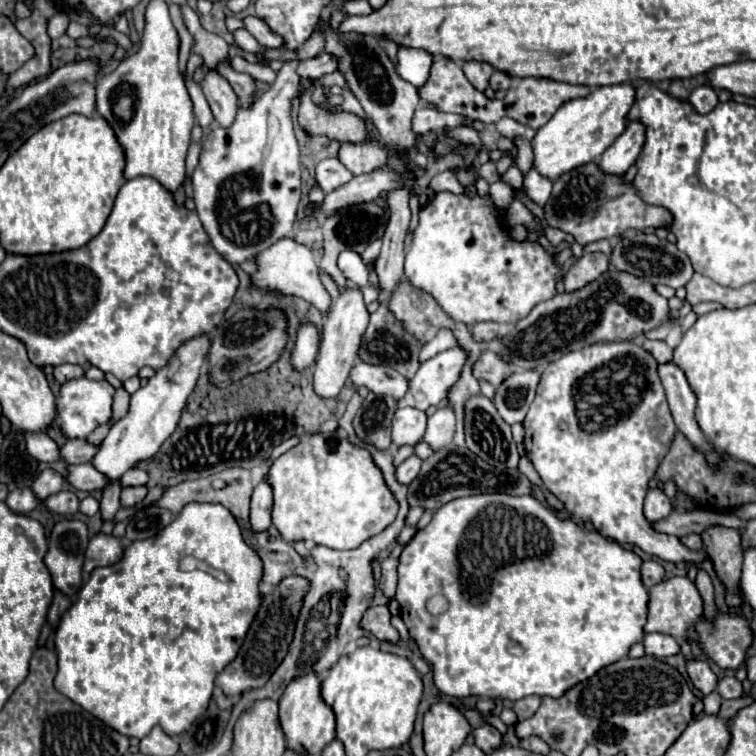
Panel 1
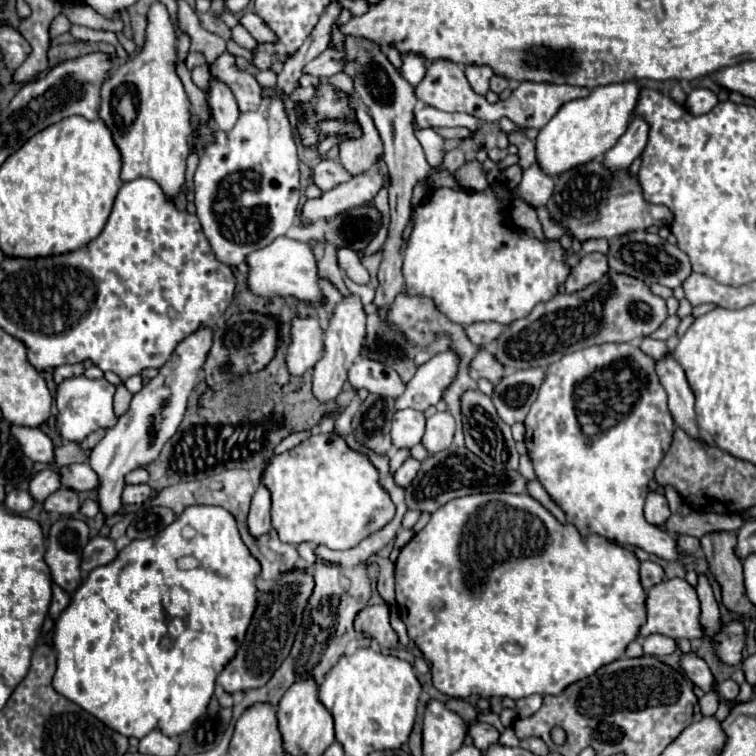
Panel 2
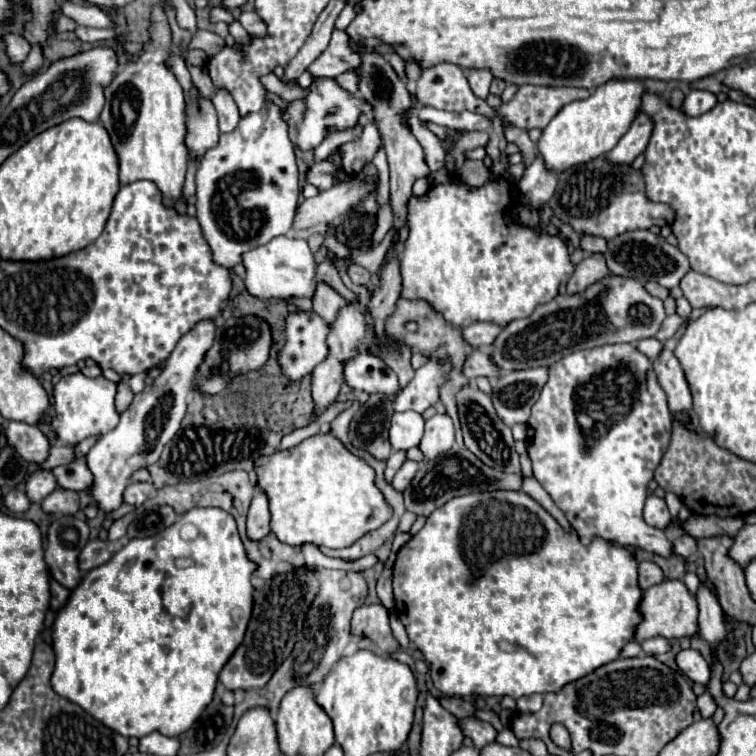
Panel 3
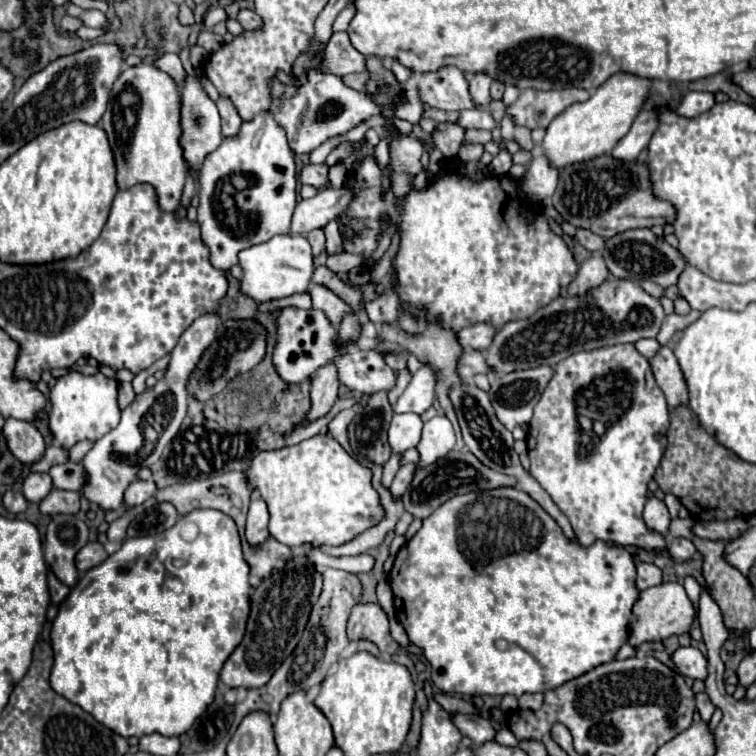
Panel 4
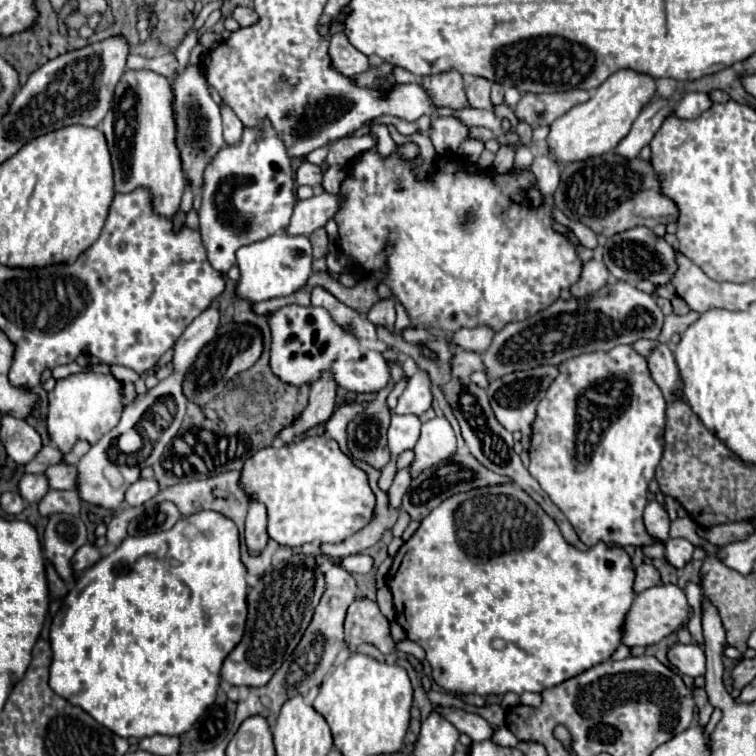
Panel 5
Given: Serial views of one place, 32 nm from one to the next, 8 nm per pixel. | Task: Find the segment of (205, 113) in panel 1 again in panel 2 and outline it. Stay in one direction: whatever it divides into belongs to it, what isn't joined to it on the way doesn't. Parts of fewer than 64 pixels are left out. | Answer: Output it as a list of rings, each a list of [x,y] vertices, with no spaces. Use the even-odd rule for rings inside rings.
[[[178,64],[178,76],[180,76],[180,80],[182,80],[182,84],[184,84],[190,100],[192,100],[192,112],[194,112],[194,116],[198,116],[200,124],[208,124],[210,112],[208,112],[208,104],[206,104],[204,92],[190,80],[190,72],[188,72],[188,68],[184,64]]]

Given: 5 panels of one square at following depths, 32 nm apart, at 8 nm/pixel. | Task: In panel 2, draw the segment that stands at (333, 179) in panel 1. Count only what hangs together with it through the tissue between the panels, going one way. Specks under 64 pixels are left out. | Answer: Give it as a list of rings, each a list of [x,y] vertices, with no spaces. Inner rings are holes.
[[[322,160],[314,168],[314,176],[312,178],[314,178],[314,184],[322,192],[328,192],[328,190],[332,190],[338,184],[348,182],[352,178],[352,174],[346,172],[346,168],[340,162],[336,162],[336,160]]]

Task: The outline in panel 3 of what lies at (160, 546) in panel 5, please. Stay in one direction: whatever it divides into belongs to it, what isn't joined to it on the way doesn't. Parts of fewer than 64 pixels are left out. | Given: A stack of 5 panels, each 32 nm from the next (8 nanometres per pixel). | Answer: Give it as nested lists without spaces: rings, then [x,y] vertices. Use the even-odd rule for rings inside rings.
[[[190,508],[188,512],[178,516],[178,520],[170,528],[156,534],[154,540],[152,538],[130,540],[128,546],[124,546],[120,552],[114,554],[112,568],[98,566],[90,570],[80,582],[80,586],[72,592],[68,604],[60,610],[54,622],[54,632],[52,632],[54,652],[56,652],[52,688],[60,696],[72,700],[74,704],[80,704],[80,708],[96,716],[96,720],[100,720],[104,726],[112,728],[114,732],[120,732],[126,738],[130,736],[142,738],[154,730],[162,732],[164,736],[178,736],[186,732],[198,720],[198,716],[206,710],[206,706],[212,702],[216,680],[218,680],[222,666],[228,662],[228,658],[234,654],[234,650],[244,640],[244,632],[246,632],[248,620],[252,616],[252,606],[254,606],[254,586],[250,582],[254,572],[256,572],[256,564],[246,554],[246,548],[236,530],[236,522],[222,508]]]

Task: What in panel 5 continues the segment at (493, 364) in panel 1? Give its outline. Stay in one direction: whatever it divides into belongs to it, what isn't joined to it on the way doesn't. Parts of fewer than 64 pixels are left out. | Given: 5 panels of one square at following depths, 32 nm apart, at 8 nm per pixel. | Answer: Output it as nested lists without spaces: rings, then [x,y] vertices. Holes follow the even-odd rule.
[[[460,350],[460,352],[456,352],[456,360],[452,360],[452,372],[454,372],[456,378],[466,380],[474,372],[478,372],[478,370],[484,370],[482,354],[472,352],[472,350]]]

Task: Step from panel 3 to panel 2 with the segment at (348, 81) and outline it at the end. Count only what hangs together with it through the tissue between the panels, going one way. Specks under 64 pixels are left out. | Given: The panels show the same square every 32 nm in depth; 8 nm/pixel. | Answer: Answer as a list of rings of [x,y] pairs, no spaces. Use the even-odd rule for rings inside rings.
[[[338,72],[338,74],[330,76],[330,78],[324,78],[324,82],[328,82],[328,84],[332,84],[332,86],[340,88],[342,92],[354,94],[354,88],[352,88],[352,78],[350,78],[348,74],[344,74],[344,72]]]

